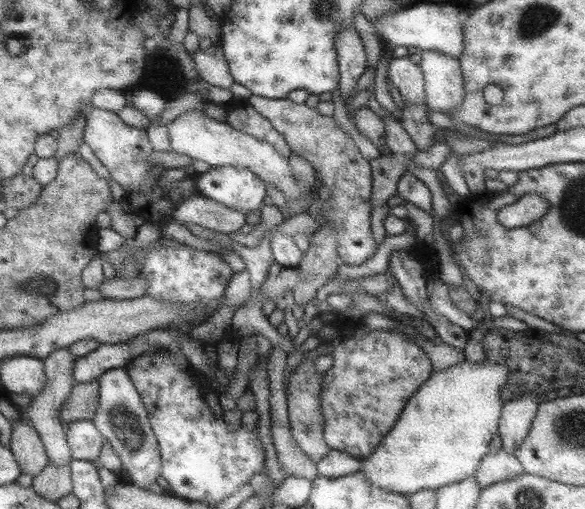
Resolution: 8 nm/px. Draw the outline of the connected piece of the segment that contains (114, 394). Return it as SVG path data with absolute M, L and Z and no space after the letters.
M124 369L106 371L99 378L99 401L95 418L92 419L122 461L132 483L146 488L161 475L161 452L154 430L149 422L149 413L138 394L132 379Z

